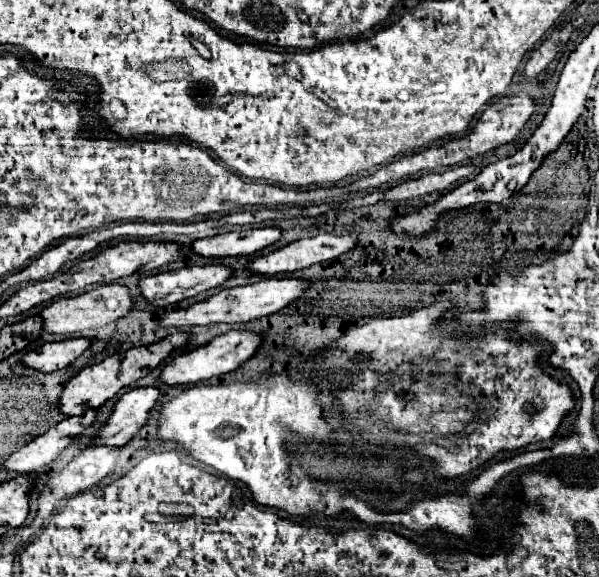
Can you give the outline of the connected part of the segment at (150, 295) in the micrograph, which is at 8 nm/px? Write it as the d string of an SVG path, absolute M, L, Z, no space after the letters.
M206 264L206 266L184 266L166 270L154 276L140 280L144 298L150 304L176 304L186 298L198 296L204 290L218 288L230 280L236 272L224 264Z

